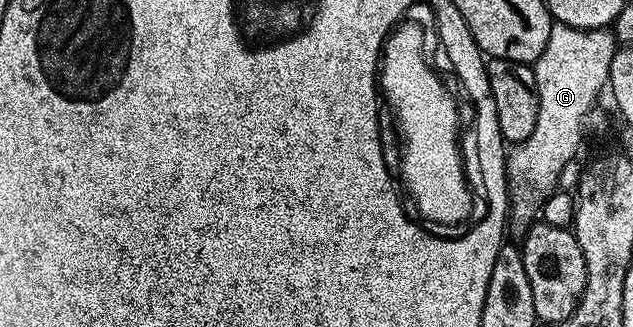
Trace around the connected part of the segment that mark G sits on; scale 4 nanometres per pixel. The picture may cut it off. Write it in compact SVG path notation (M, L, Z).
M555 22L549 32L549 40L545 44L545 52L533 63L535 79L537 80L537 96L539 111L537 125L533 128L533 136L529 140L514 143L507 156L507 197L509 199L509 218L522 228L532 225L540 217L543 205L553 191L558 187L558 177L561 168L569 161L577 158L579 141L585 135L585 123L588 114L596 109L599 93L604 93L611 77L611 65L617 49L614 29L582 30Z

